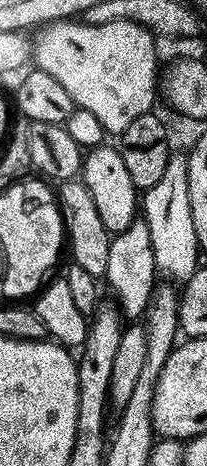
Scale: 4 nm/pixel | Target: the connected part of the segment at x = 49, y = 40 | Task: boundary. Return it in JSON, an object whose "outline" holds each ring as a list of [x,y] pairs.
{"outline":[[[124,19],[104,24],[57,20],[47,23],[40,32],[31,47],[35,69],[50,72],[70,92],[76,108],[94,112],[105,135],[119,136],[138,116],[155,107],[152,105],[156,98],[158,102],[158,42],[151,30]]]}

